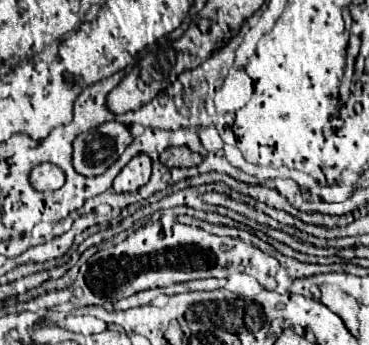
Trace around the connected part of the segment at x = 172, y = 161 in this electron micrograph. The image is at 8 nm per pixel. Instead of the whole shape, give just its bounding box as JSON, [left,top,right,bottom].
[159,147,203,167]

